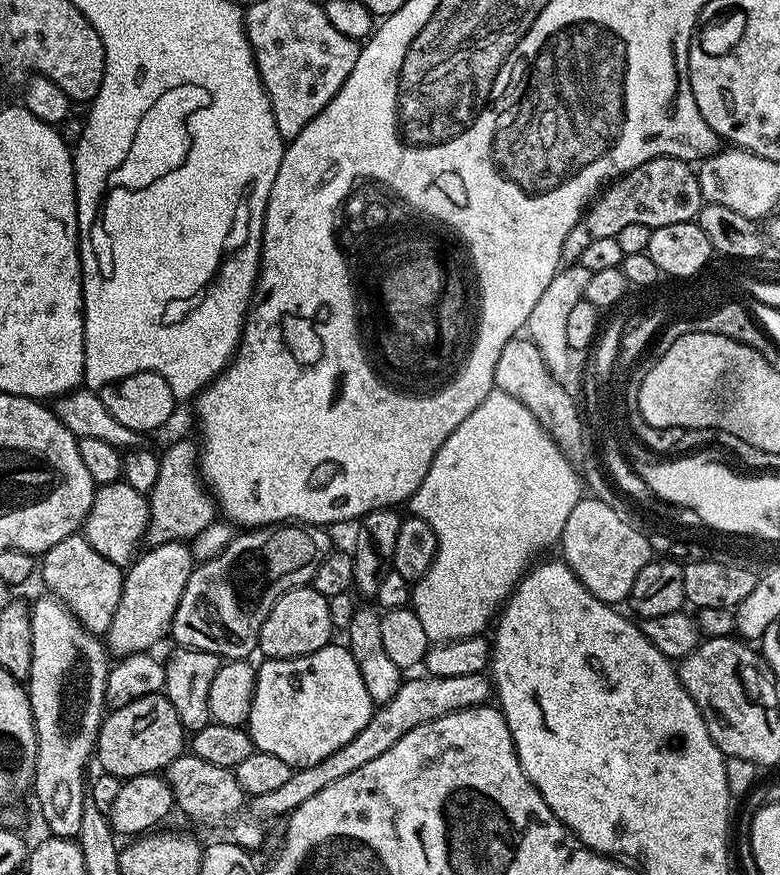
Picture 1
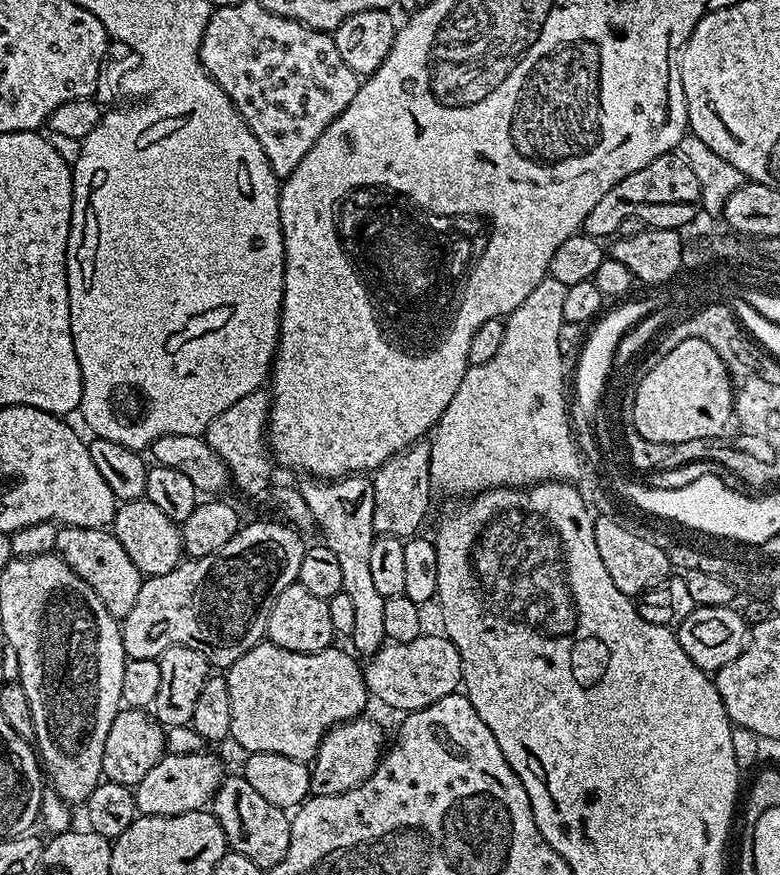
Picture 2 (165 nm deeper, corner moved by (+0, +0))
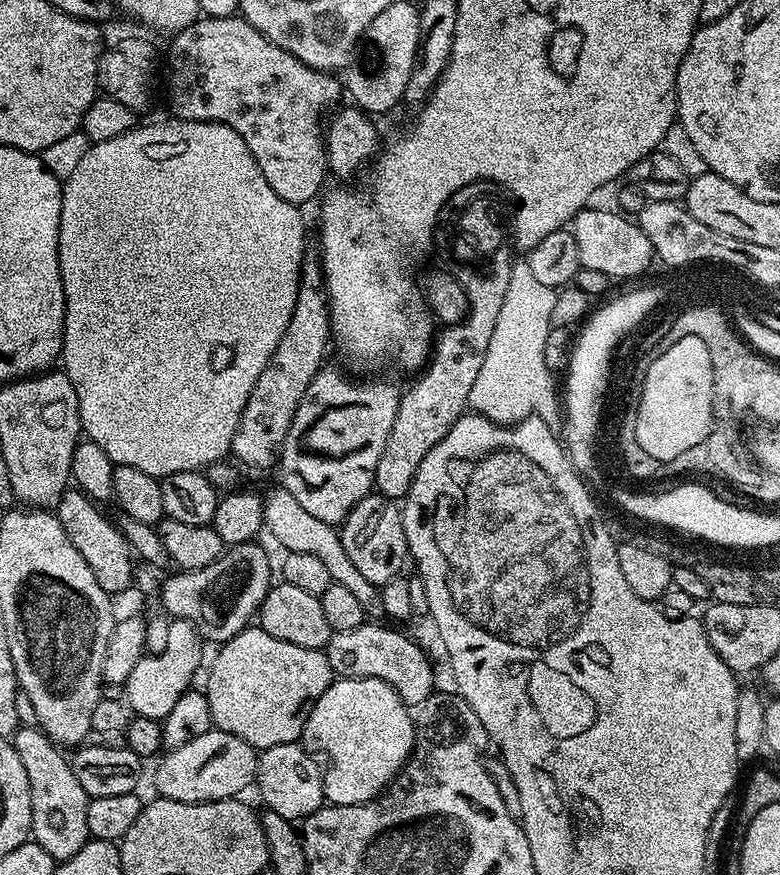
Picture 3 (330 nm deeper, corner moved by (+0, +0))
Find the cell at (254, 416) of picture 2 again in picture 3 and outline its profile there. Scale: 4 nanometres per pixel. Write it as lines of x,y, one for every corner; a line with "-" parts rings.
308,258
300,266
300,285
294,302
294,314
290,314
290,326
286,326
282,342
278,342
266,370
262,370
242,410
238,430
232,439
233,457
237,456
252,468
268,468
271,464
273,467
279,461
290,422
294,422
294,410
298,410
298,402
302,402
306,386
310,386
325,363
324,347
327,344
330,344
330,317
328,293
324,290
324,270
319,259

